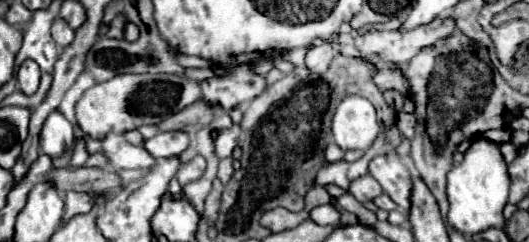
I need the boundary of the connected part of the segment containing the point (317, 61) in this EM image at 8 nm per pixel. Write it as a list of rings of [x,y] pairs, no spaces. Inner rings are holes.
[[[323,42],[323,44],[313,46],[313,48],[309,48],[309,50],[307,50],[307,56],[305,56],[305,66],[309,68],[309,72],[323,74],[323,72],[329,68],[329,64],[331,64],[333,56],[335,56],[335,52],[333,52],[331,44]]]

